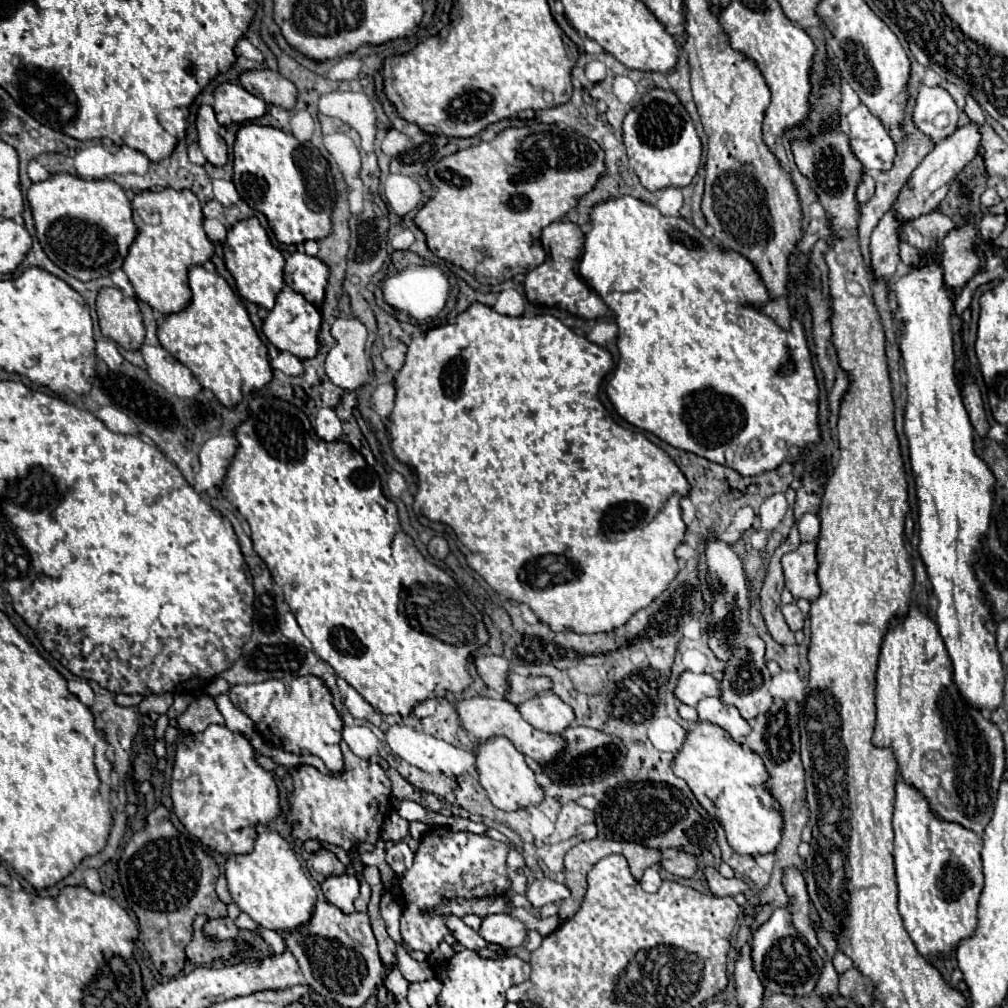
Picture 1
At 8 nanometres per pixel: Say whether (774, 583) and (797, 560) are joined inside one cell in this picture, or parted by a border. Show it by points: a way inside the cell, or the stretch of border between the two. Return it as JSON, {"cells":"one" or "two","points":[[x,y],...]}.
{"cells":"two","points":[[785,590],[785,581],[781,564],[782,557],[786,555],[786,553],[796,551],[796,549],[798,549],[798,547],[803,542]]}

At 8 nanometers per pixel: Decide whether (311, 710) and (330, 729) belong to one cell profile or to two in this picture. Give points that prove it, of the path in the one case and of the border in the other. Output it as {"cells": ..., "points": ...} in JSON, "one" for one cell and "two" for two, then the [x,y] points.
{"cells":"one","points":[[327,729]]}

